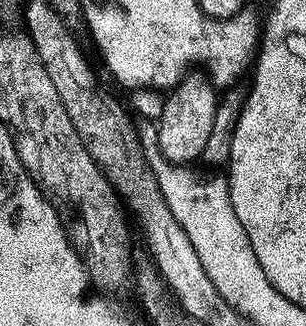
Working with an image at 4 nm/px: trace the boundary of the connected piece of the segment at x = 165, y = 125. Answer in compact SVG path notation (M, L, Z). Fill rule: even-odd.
M198 71L187 72L173 89L165 94L166 102L162 105L162 114L156 117L159 131L160 151L171 163L194 163L203 156L208 143L208 135L212 135L212 123L216 123L219 94L210 83L209 77Z

